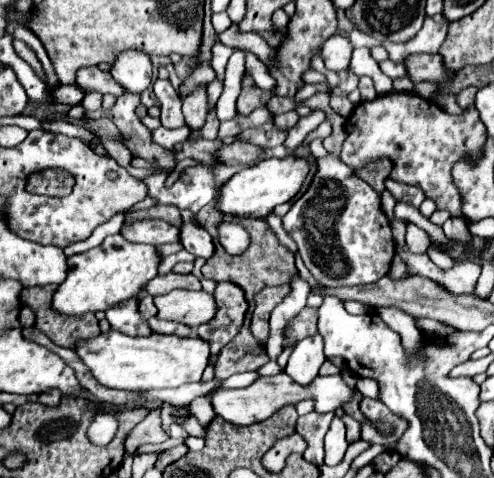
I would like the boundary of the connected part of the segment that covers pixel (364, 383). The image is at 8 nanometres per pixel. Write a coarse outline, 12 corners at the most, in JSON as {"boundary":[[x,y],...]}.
{"boundary":[[358,378],[356,388],[366,398],[380,398],[378,382]]}

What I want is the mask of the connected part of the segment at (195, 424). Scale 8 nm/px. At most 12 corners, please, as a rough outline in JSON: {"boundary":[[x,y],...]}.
{"boundary":[[196,416],[180,424],[190,436],[204,436],[204,428]]}

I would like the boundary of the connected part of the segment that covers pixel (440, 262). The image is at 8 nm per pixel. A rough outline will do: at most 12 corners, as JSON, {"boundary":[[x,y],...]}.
{"boundary":[[428,248],[429,258],[442,269],[450,269],[454,260],[436,250]]}

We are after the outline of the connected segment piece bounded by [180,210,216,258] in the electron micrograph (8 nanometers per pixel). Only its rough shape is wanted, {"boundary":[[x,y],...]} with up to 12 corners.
{"boundary":[[182,210],[182,246],[200,258],[214,254],[212,236],[194,224],[194,216]]}

